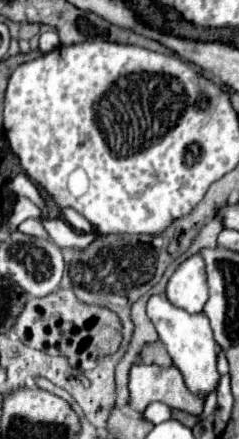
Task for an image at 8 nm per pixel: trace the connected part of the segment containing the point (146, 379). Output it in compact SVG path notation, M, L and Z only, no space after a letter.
M135 363L129 371L129 407L133 407L135 411L139 411L143 415L145 407L161 401L165 403L169 409L179 409L191 415L201 415L203 413L203 405L205 405L205 397L203 395L193 395L183 381L181 371L175 365L169 367L161 367L161 365L145 365L145 363Z

